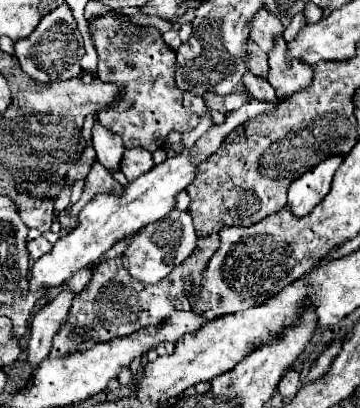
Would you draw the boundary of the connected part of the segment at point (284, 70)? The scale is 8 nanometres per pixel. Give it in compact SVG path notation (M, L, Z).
M277 39L275 49L269 53L269 75L267 81L273 85L281 101L307 89L313 81L313 69L305 63L285 63L285 41Z

